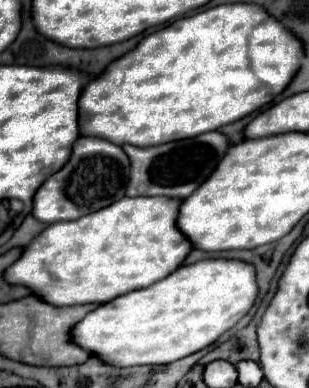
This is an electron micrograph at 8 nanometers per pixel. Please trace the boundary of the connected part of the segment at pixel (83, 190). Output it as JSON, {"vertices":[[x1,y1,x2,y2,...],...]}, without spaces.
{"vertices":[[84,136,76,140,68,164,62,170,58,170,58,174,50,176,50,180,46,180,42,188,38,188,34,196,32,214,44,224,78,220,80,216,98,212,124,198,128,182,130,182,130,160,122,150,122,146,112,144,104,138]]}

